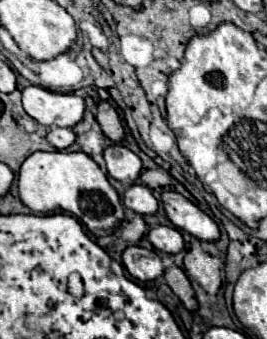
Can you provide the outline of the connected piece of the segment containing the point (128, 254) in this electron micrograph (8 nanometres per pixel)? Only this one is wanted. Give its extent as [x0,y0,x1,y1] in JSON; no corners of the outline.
[123,246,163,282]

